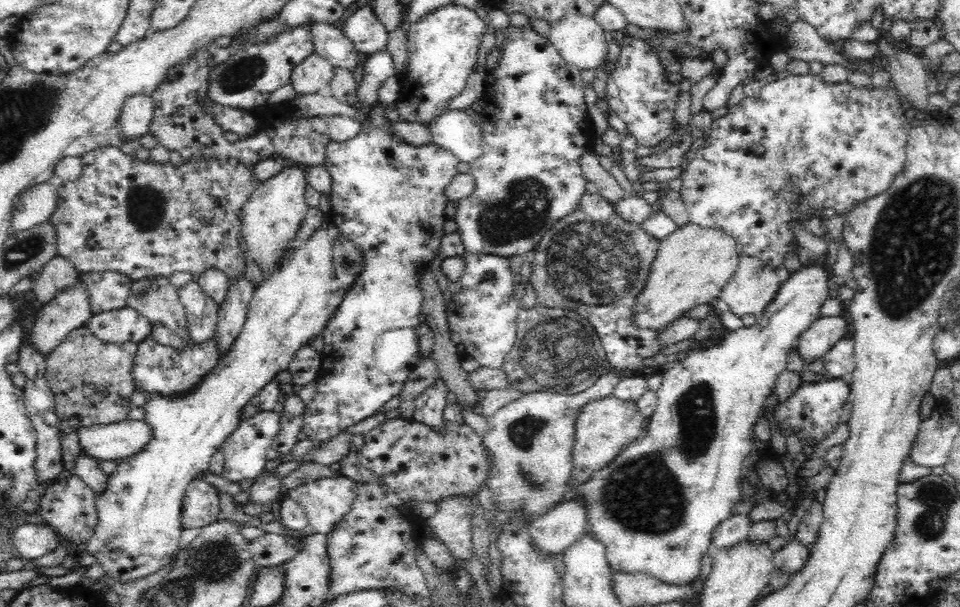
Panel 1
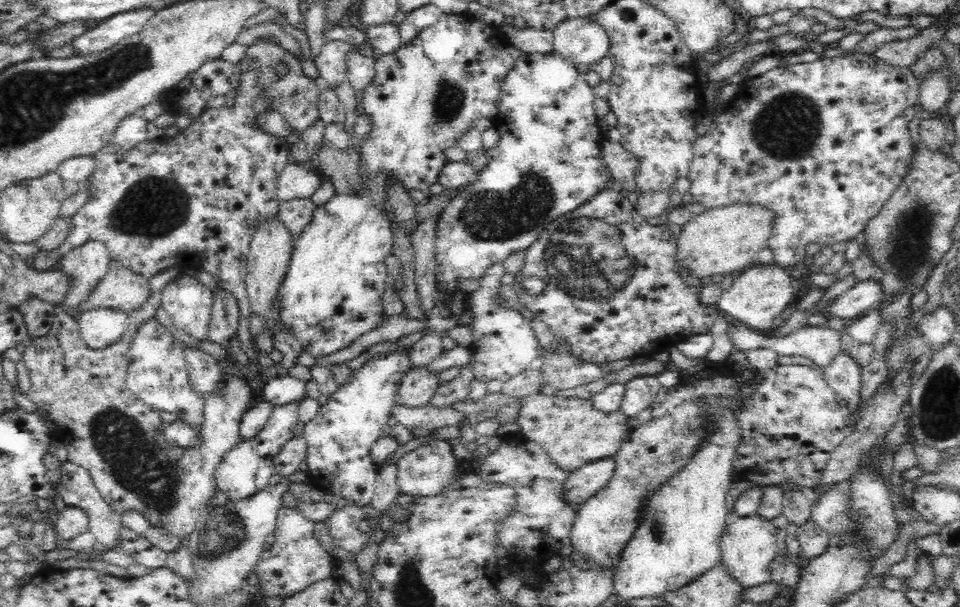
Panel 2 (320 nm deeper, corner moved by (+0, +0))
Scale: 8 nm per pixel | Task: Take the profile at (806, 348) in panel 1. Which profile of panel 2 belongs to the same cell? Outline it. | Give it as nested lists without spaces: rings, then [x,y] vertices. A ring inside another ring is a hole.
[[[878,276],[874,279],[857,281],[846,292],[830,301],[825,313],[828,318],[839,316],[851,322],[878,304],[880,298],[882,298],[882,285],[878,281]]]

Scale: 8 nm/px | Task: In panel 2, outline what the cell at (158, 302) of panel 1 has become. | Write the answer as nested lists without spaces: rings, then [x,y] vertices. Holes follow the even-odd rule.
[[[111,260],[107,266],[106,274],[98,281],[98,284],[87,294],[86,300],[81,302],[81,309],[74,314],[72,309],[68,309],[66,305],[56,305],[57,311],[77,316],[84,314],[92,308],[112,308],[116,310],[123,310],[126,313],[140,309],[141,306],[148,300],[151,293],[148,278],[141,274],[136,274],[128,267],[124,267],[122,263],[117,260]]]

